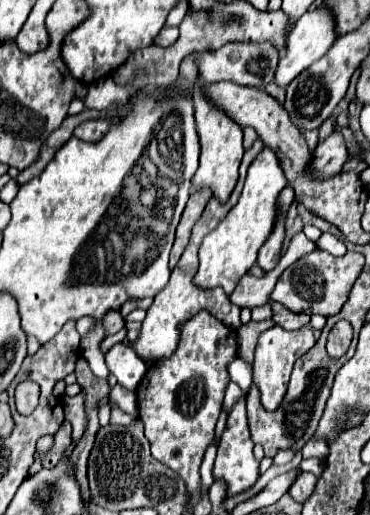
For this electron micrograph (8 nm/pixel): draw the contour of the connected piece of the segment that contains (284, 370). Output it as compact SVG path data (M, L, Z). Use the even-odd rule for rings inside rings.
M275 325L259 335L255 347L255 363L253 363L253 385L259 389L261 403L263 407L267 407L267 411L275 411L281 405L287 393L287 385L295 361L303 357L307 351L311 351L313 345L315 345L315 337L311 327L305 327L305 331L283 331L283 327Z

